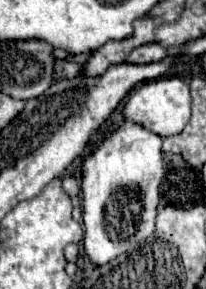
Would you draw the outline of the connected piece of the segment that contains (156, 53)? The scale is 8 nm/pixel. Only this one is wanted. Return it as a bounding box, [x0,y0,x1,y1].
[126,41,166,65]

